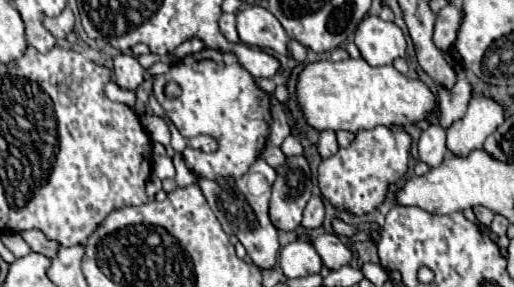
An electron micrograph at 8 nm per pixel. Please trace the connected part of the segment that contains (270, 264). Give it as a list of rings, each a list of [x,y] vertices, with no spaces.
[[[257,160],[251,168],[255,174],[261,174],[261,194],[249,192],[247,180],[249,174],[245,174],[243,178],[239,178],[239,184],[233,178],[221,178],[221,180],[205,180],[199,178],[199,186],[213,210],[213,214],[217,216],[217,220],[221,222],[223,230],[227,234],[235,234],[239,238],[239,242],[245,246],[247,254],[251,256],[251,260],[263,268],[263,270],[271,270],[277,264],[277,252],[279,252],[279,238],[277,238],[277,228],[271,224],[267,208],[269,208],[269,198],[271,198],[271,186],[275,182],[275,168],[269,166],[265,160]]]

